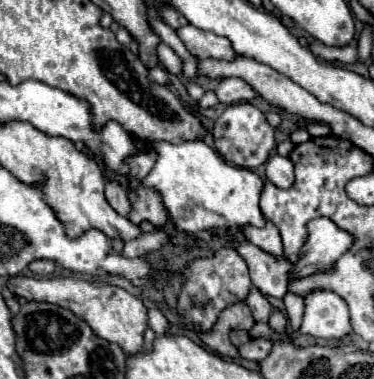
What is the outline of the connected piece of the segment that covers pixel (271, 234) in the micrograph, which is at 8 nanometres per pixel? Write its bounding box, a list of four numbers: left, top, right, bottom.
[244,221,284,257]

